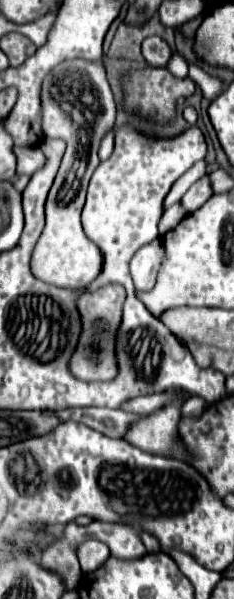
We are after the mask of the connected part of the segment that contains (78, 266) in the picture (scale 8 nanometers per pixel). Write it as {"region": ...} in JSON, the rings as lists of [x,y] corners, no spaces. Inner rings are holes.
{"region":[[[71,59],[57,65],[41,87],[41,119],[43,131],[49,137],[67,141],[59,173],[49,191],[45,213],[47,225],[39,237],[31,255],[31,273],[55,287],[85,289],[101,271],[101,251],[93,241],[87,239],[81,227],[81,209],[85,205],[87,183],[99,165],[97,147],[101,135],[115,125],[115,99],[107,81],[103,61]]]}

